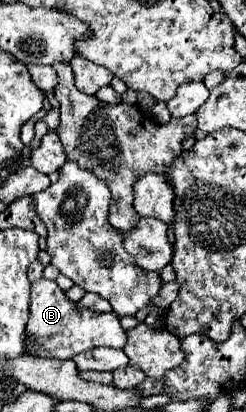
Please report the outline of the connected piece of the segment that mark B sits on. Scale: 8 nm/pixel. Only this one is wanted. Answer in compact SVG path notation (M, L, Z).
M39 279L31 283L31 317L27 323L27 333L31 333L37 339L35 351L29 353L55 359L71 359L77 353L95 347L123 349L127 343L127 331L121 327L119 317L113 315L113 311L109 313L97 313L91 309L77 311L75 303L71 303L59 289L59 285L49 279Z

